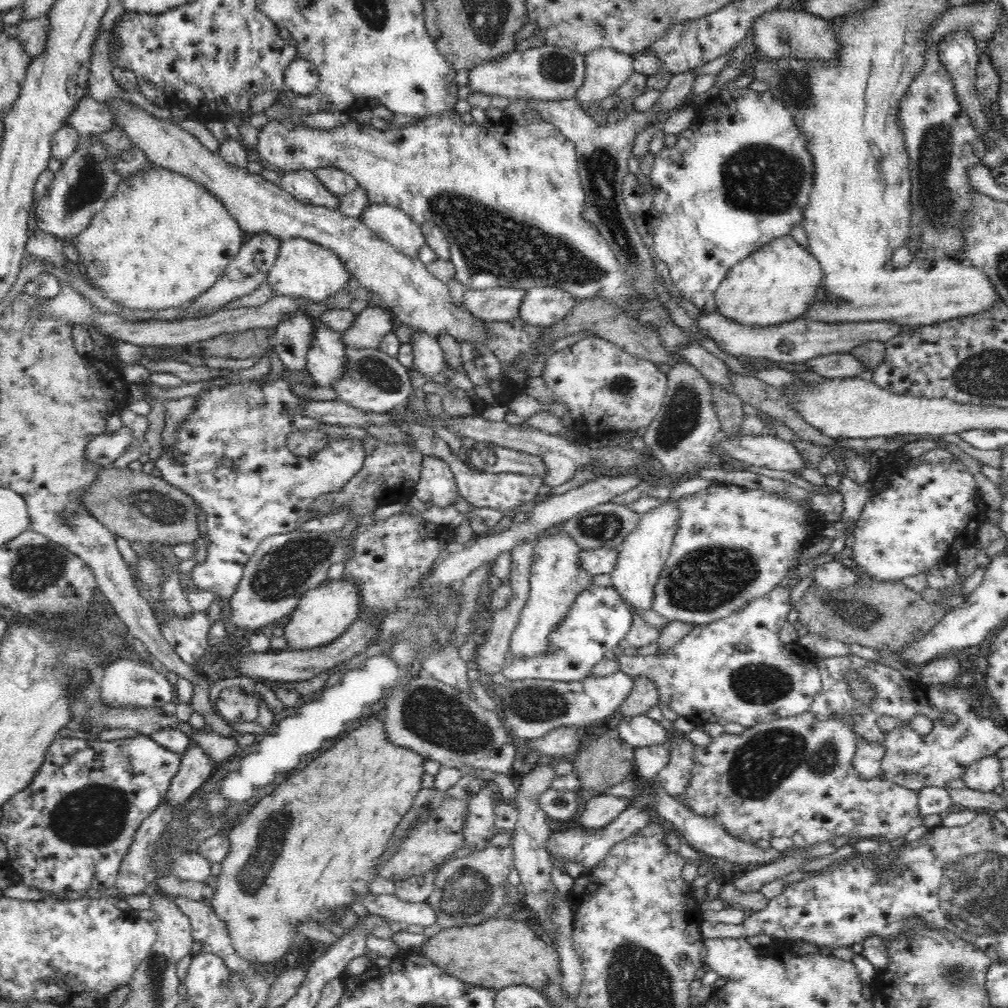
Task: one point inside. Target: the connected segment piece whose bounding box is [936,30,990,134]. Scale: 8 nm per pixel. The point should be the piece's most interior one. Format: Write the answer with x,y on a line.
958,53

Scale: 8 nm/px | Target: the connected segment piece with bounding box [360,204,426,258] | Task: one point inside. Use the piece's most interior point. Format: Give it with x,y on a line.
391,224

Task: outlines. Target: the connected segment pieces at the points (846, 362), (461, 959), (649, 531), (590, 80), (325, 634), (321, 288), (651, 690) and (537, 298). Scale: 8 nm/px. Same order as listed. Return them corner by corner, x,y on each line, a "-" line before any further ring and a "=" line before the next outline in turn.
852,353
820,355
806,360
804,364
828,379
858,377
865,381
873,380
873,373
=
493,918
477,925
442,929
421,947
423,955
438,968
465,983
496,989
526,985
542,991
550,982
560,984
561,966
556,947
548,946
530,928
529,920
=
677,501
663,502
642,514
638,527
622,542
616,568
611,577
613,588
622,596
633,613
652,607
656,584
669,558
678,524
680,511
=
600,48
585,56
584,86
575,92
574,99
581,108
615,94
634,73
633,56
612,48
=
341,578
308,590
284,627
283,636
286,638
288,650
312,650
336,640
359,617
360,608
359,586
353,580
=
288,238
280,242
276,262
272,265
266,281
276,296
297,296
320,303
342,291
349,278
348,269
328,248
304,238
=
638,676
628,698
619,706
622,716
640,716
659,704
657,686
645,676
=
534,287
526,291
519,317
526,324
552,326
566,318
577,301
572,293
558,287

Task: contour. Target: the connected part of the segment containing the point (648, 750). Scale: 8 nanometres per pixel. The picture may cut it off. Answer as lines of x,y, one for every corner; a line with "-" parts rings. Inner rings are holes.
670,742
634,748
634,760
637,776
645,779
654,779
670,760

